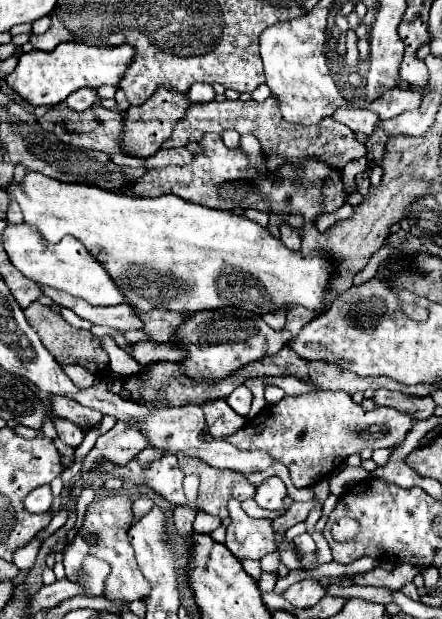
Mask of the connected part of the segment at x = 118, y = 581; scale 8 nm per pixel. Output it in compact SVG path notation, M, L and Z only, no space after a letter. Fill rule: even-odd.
M115 490L115 492L101 494L99 500L89 504L81 528L77 530L75 538L67 544L67 548L63 552L65 574L71 582L79 582L83 578L85 556L91 554L91 556L97 556L97 558L109 562L111 574L105 580L105 598L107 600L133 602L133 600L147 598L147 594L151 592L151 584L147 582L143 572L139 572L139 566L135 564L133 548L127 540L127 528L133 522L131 506L133 506L133 494L129 490Z

